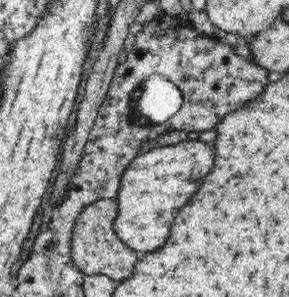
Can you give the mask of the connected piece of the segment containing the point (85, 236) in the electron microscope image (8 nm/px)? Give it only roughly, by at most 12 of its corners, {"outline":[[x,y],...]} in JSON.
{"outline":[[117,200],[86,205],[70,257],[86,276],[130,279],[138,256],[114,233]]}

